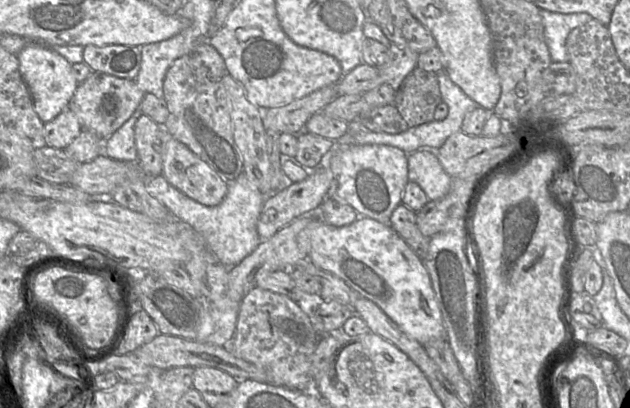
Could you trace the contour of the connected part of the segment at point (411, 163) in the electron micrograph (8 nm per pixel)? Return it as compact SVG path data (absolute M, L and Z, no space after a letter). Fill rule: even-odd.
M422 150L408 154L408 179L417 183L431 201L444 197L452 184L437 156Z

